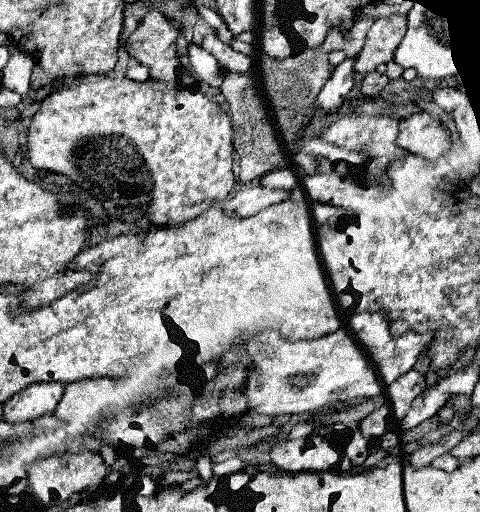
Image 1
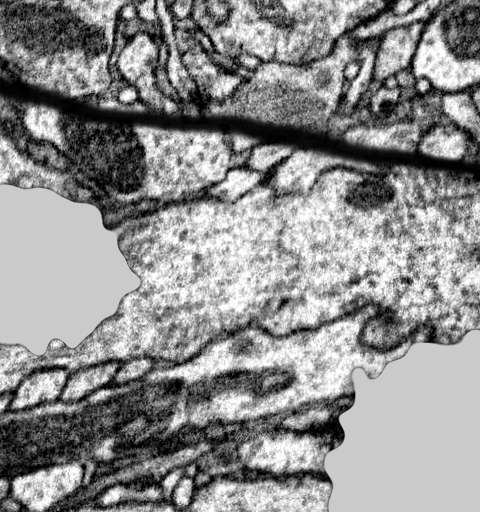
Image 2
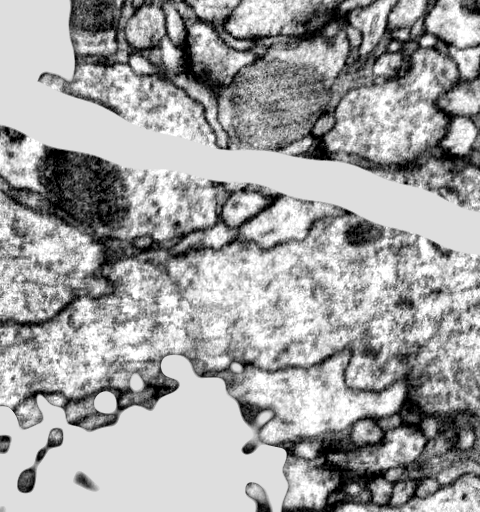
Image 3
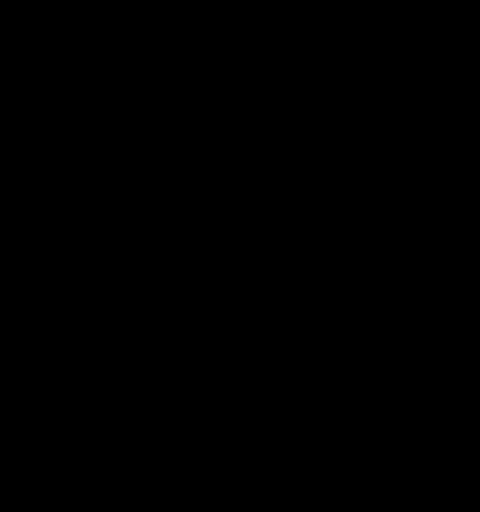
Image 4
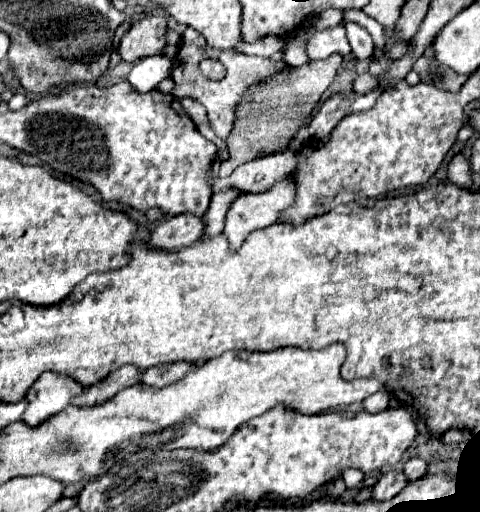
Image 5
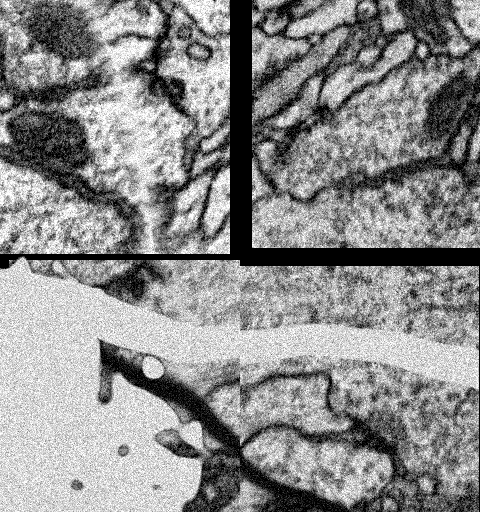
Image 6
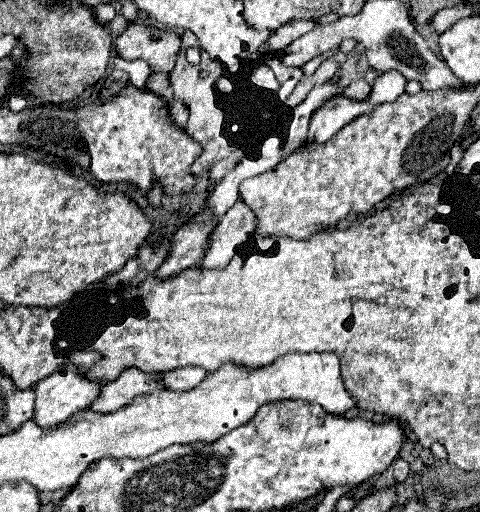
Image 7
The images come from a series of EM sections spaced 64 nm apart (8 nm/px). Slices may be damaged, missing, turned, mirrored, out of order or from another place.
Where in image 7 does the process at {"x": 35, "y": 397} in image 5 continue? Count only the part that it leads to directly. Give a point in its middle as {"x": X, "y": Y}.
{"x": 65, "y": 393}

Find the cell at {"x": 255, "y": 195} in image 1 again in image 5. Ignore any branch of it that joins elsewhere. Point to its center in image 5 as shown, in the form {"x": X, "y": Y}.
{"x": 178, "y": 233}

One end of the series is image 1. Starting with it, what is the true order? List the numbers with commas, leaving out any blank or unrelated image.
1, 2, 3, 5, 6, 7

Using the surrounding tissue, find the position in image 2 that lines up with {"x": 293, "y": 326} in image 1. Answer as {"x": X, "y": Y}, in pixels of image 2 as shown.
{"x": 275, "y": 320}

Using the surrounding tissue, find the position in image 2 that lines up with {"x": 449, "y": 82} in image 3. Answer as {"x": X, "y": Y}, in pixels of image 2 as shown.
{"x": 439, "y": 124}

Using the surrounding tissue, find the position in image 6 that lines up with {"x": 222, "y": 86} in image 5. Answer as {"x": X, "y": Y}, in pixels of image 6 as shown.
{"x": 209, "y": 65}

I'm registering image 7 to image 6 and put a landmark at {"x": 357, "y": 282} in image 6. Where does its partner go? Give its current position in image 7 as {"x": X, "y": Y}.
{"x": 364, "y": 286}

